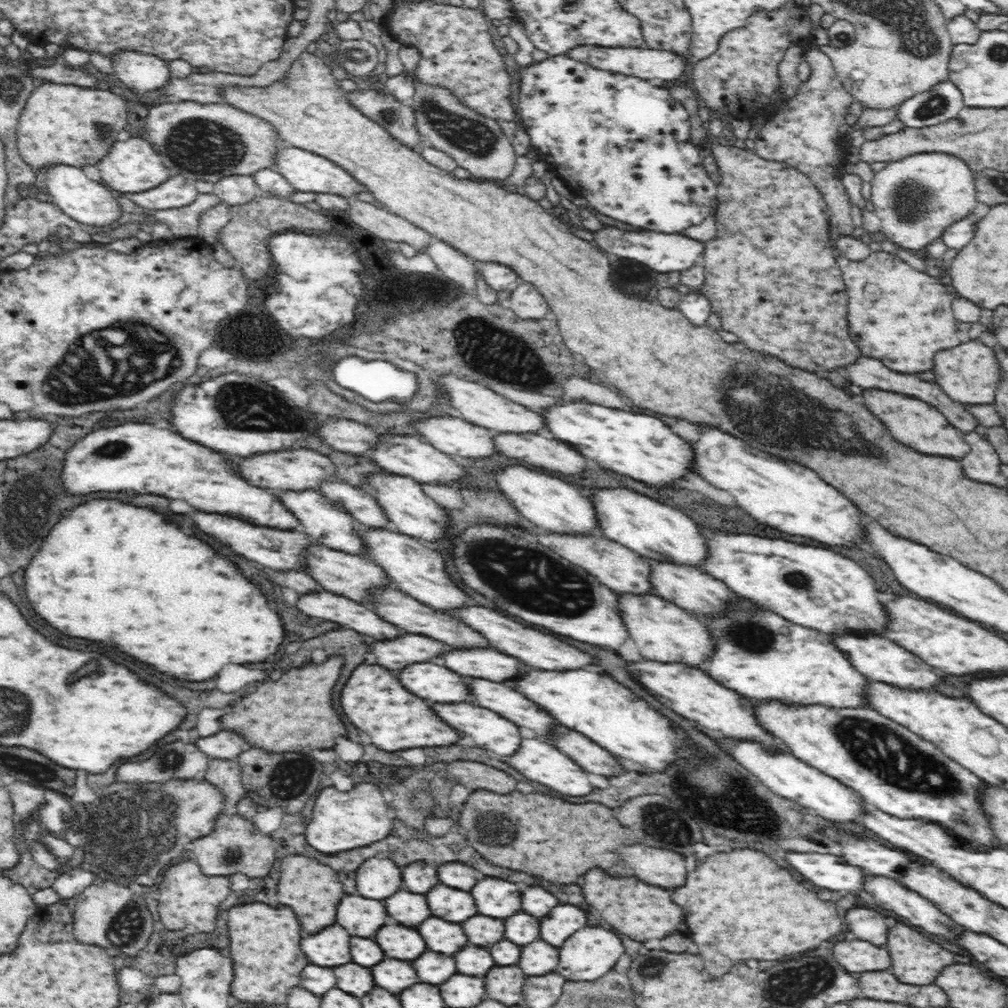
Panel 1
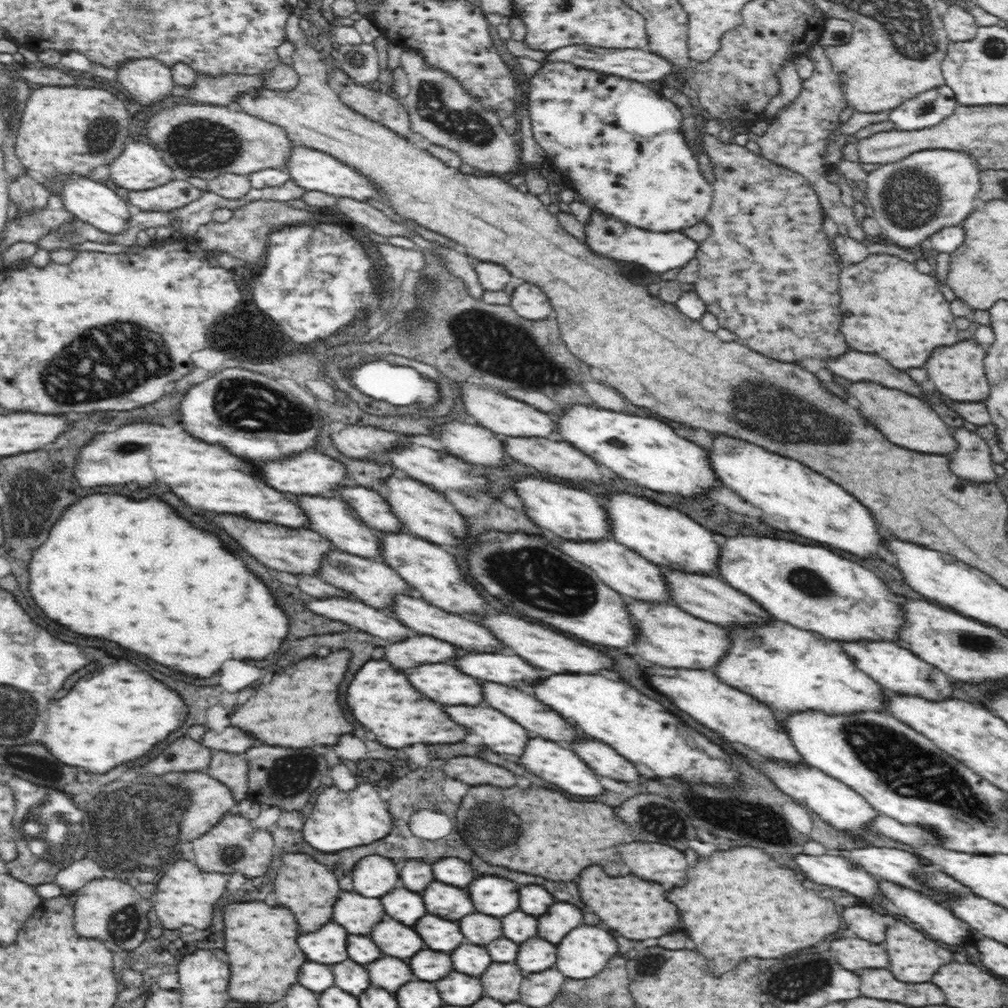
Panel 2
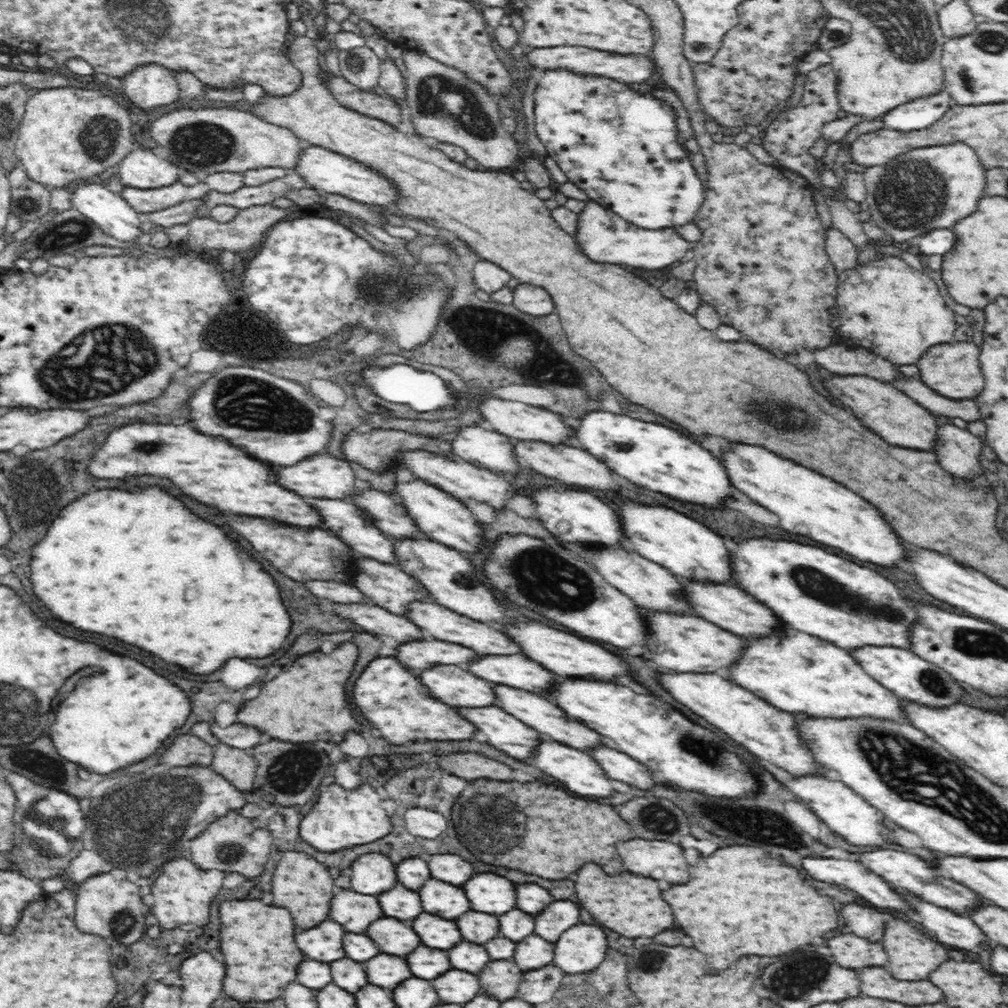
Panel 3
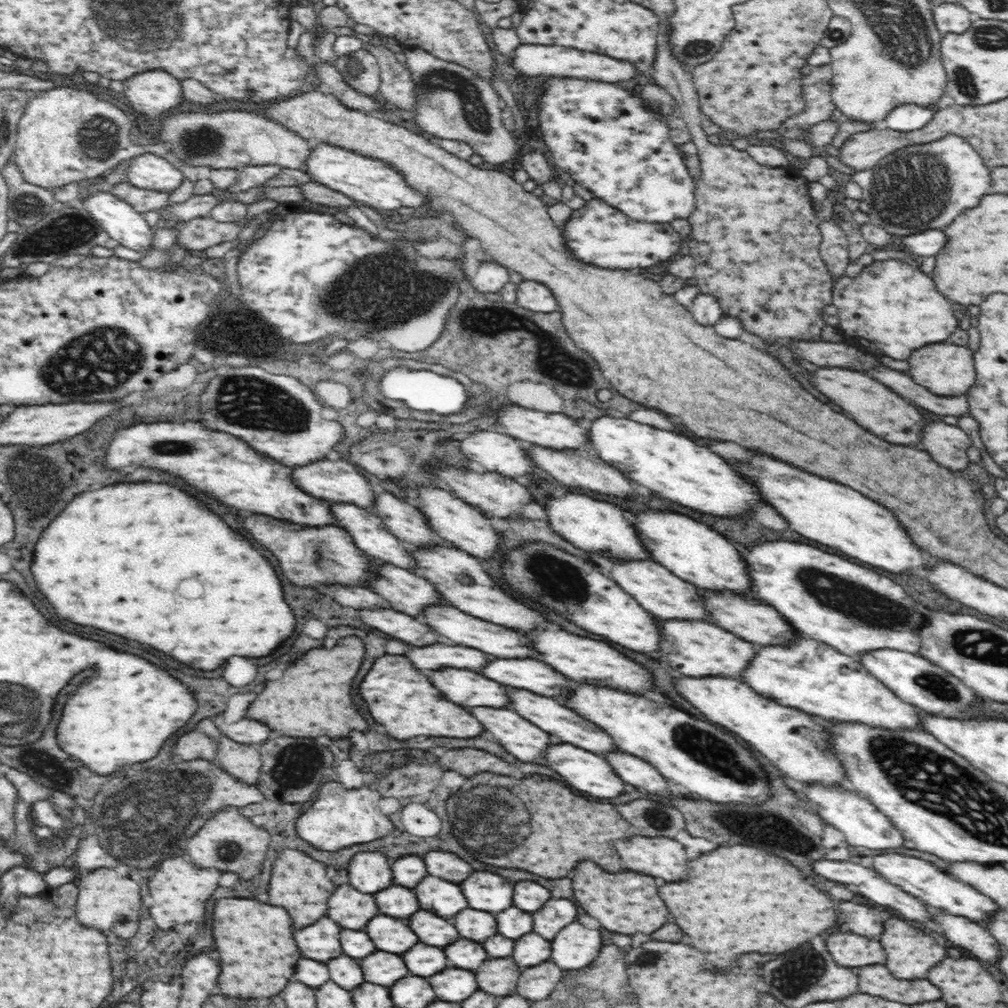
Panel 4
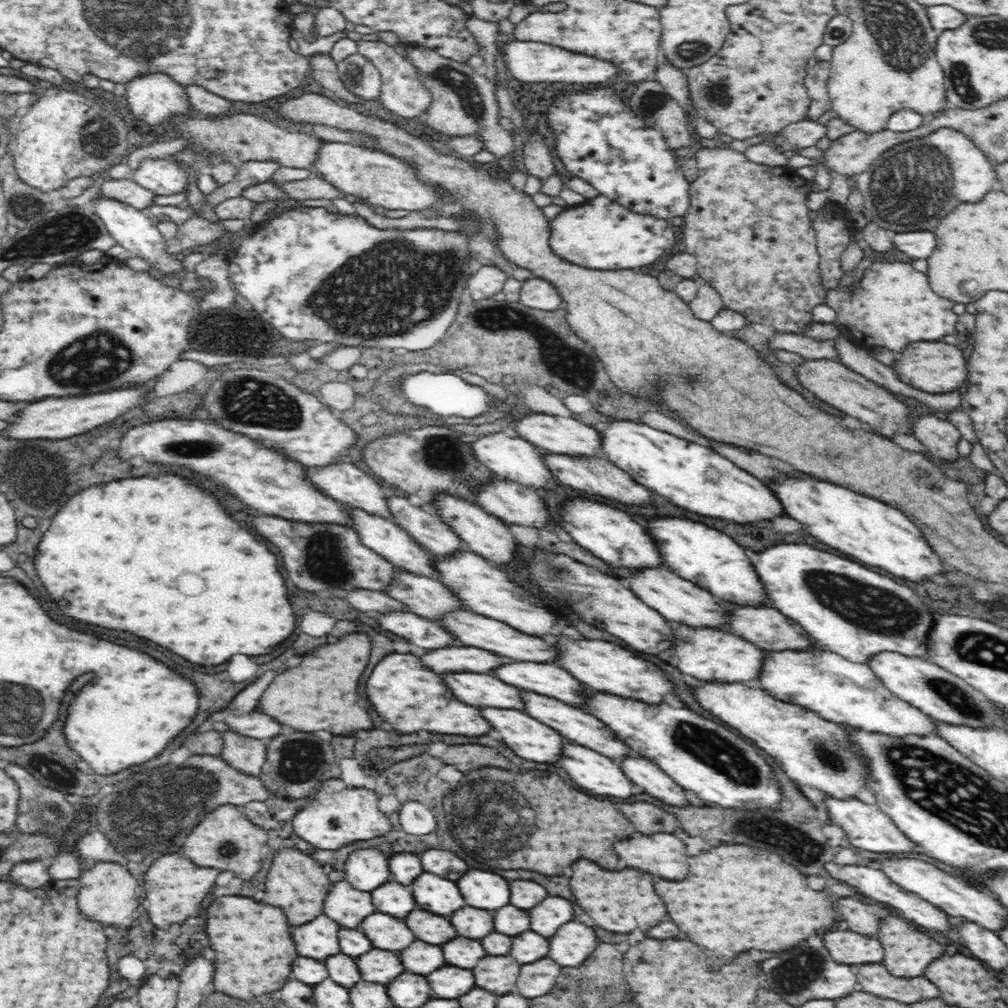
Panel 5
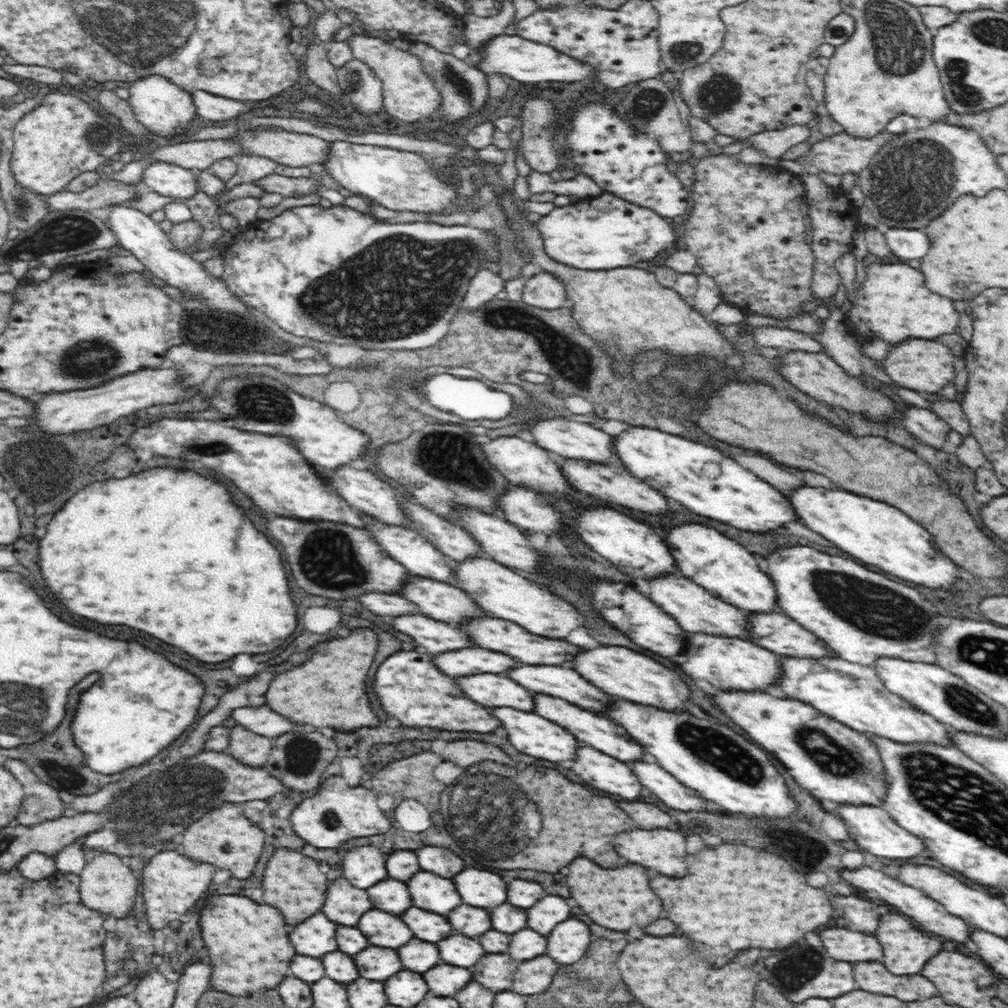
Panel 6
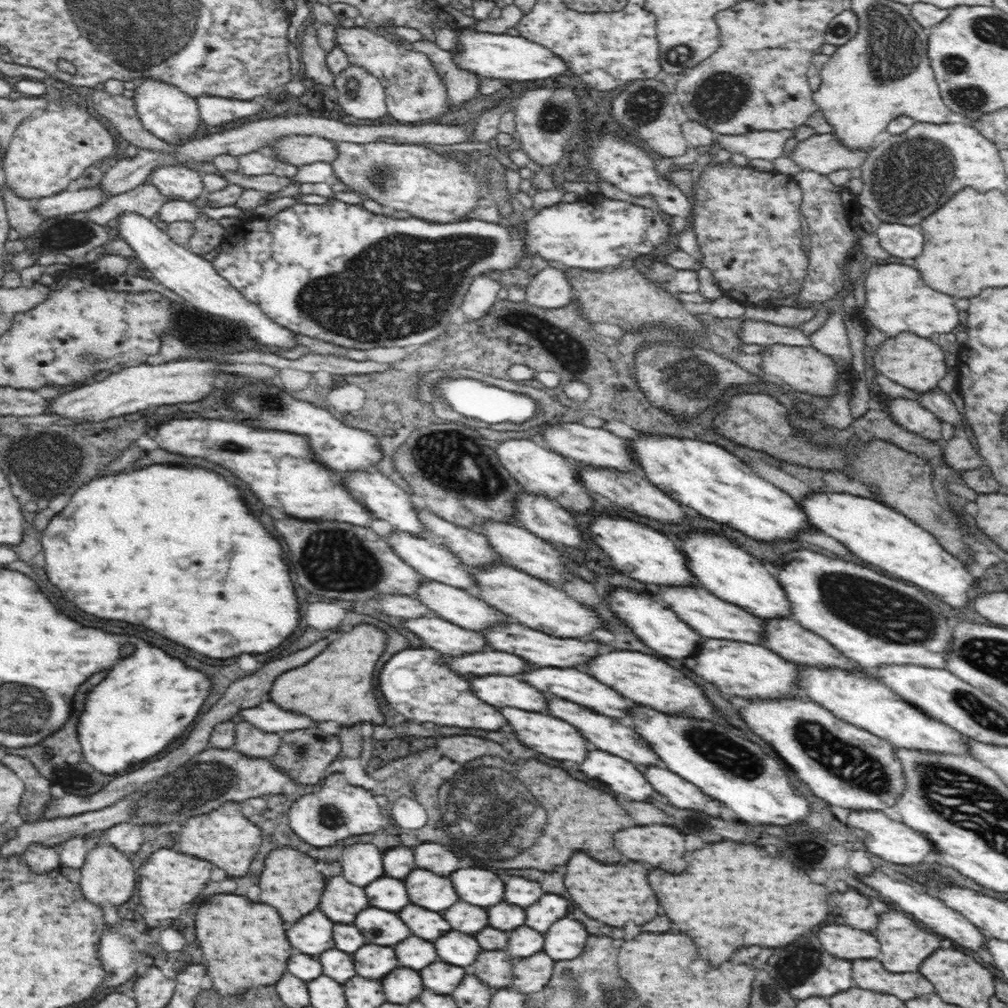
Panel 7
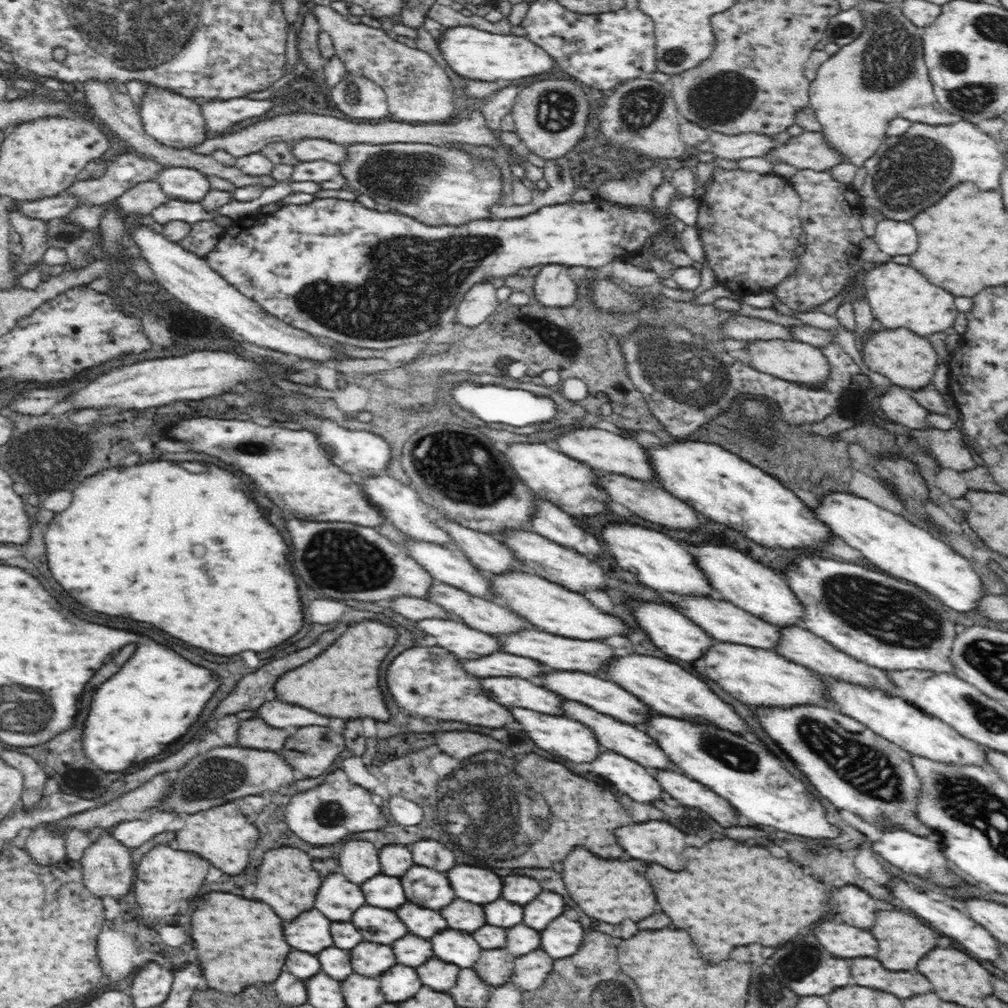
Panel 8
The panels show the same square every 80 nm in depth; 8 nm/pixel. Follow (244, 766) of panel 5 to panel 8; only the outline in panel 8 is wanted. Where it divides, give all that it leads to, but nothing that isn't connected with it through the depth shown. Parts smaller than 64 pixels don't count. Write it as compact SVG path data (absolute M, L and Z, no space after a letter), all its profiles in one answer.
M258 716L242 719L238 729L238 744L242 748L281 752L284 742L290 738L292 730L274 728Z

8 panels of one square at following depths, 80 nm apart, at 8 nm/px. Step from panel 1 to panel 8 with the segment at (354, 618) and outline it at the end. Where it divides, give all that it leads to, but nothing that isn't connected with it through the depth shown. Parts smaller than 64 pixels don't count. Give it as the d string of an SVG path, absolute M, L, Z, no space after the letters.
M426 619L415 621L422 632L436 638L436 644L450 650L458 658L480 658L482 654L498 652L498 642L480 630L472 630L462 622Z

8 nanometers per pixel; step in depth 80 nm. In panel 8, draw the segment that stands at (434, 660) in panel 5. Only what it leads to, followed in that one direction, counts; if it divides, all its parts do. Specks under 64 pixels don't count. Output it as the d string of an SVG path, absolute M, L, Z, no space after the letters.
M494 652L478 660L464 660L462 664L468 674L480 676L480 678L506 676L506 674L518 676L518 678L536 678L538 674L546 674L546 668L538 666L538 662L530 658L506 654L506 652Z

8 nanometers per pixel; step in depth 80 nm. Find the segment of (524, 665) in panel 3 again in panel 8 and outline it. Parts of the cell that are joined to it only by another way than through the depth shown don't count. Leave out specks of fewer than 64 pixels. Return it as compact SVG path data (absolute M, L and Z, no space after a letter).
M550 672L546 676L540 678L542 680L542 686L544 688L550 688L554 692L558 692L560 696L568 698L568 700L578 700L602 714L608 714L608 716L614 716L616 720L620 722L626 722L626 724L640 724L647 722L647 716L652 714L648 705L644 704L638 698L634 698L632 694L626 694L626 690L622 690L620 686L614 686L614 682L606 682L606 680L600 680L596 676L590 676L590 674L584 674L584 672Z

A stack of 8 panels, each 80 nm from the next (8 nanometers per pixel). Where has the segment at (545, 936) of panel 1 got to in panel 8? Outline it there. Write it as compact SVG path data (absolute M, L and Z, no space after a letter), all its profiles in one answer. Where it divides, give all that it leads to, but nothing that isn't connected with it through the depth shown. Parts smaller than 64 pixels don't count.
M542 892L530 906L524 906L524 924L536 930L544 930L556 916L564 912L564 900L560 894Z

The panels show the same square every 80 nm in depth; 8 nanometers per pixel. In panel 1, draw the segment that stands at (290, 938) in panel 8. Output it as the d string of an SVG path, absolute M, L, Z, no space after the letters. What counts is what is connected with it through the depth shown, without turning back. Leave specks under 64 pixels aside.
M334 924L322 934L302 938L302 950L316 966L342 966L350 962L350 934Z

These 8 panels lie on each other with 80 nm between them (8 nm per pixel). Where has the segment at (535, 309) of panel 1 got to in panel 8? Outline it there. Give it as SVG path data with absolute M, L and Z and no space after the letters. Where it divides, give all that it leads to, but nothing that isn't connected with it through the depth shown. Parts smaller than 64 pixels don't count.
M547 264L535 276L535 300L544 307L567 307L579 297L580 271L572 266Z

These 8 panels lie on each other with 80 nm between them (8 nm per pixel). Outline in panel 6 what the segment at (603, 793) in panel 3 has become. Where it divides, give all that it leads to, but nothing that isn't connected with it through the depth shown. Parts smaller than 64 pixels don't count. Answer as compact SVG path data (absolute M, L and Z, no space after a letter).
M594 748L578 750L572 772L576 772L584 784L590 784L596 790L618 794L628 800L642 794L642 786L638 786L638 780L634 778L630 766Z

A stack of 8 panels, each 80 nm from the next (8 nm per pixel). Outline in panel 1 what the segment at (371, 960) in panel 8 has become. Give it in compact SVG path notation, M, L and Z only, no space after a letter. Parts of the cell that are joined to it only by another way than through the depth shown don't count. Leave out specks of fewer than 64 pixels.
M386 958L372 966L370 970L374 970L374 984L388 992L402 992L404 988L420 982L414 968L404 960Z

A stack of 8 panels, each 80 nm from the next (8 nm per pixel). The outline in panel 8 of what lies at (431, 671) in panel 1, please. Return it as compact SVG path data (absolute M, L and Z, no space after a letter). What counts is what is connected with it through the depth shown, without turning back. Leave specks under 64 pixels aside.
M500 676L500 678L482 678L480 684L488 692L488 696L492 696L498 704L504 704L506 708L520 706L542 714L556 714L556 716L562 714L562 710L558 710L558 706L562 706L562 698L558 698L558 694L554 694L552 690L536 686L528 680Z

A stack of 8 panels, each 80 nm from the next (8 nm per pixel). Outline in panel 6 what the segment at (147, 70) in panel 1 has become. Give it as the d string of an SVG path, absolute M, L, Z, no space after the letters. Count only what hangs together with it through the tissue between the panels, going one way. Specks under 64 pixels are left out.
M158 75L135 79L129 88L129 103L134 111L136 121L140 122L148 132L159 137L172 138L182 131L188 131L197 115L197 108L191 93L174 84L170 79Z

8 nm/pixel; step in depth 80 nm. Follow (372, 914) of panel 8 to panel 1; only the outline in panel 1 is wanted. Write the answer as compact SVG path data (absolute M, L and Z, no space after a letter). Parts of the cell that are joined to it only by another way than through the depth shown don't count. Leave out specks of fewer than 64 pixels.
M386 924L378 930L378 938L374 938L388 958L398 960L414 960L422 952L426 952L426 944L416 930L410 930L400 924Z

